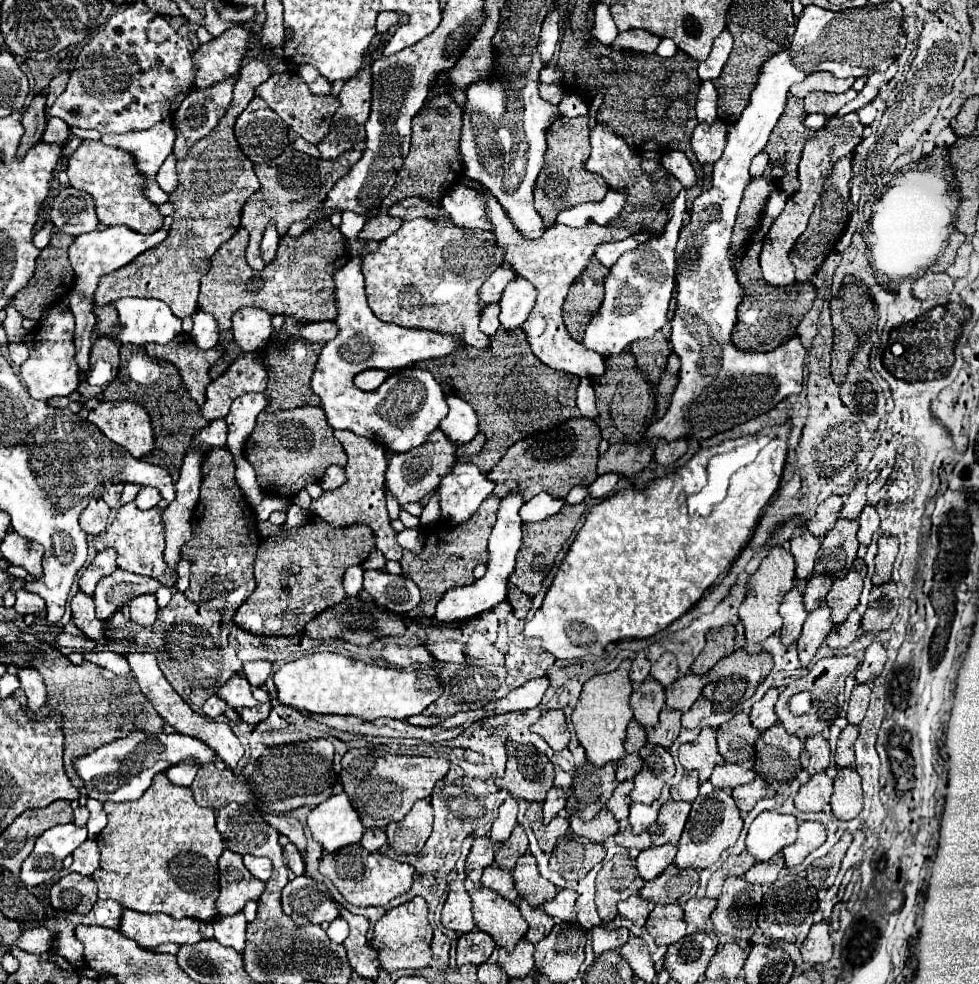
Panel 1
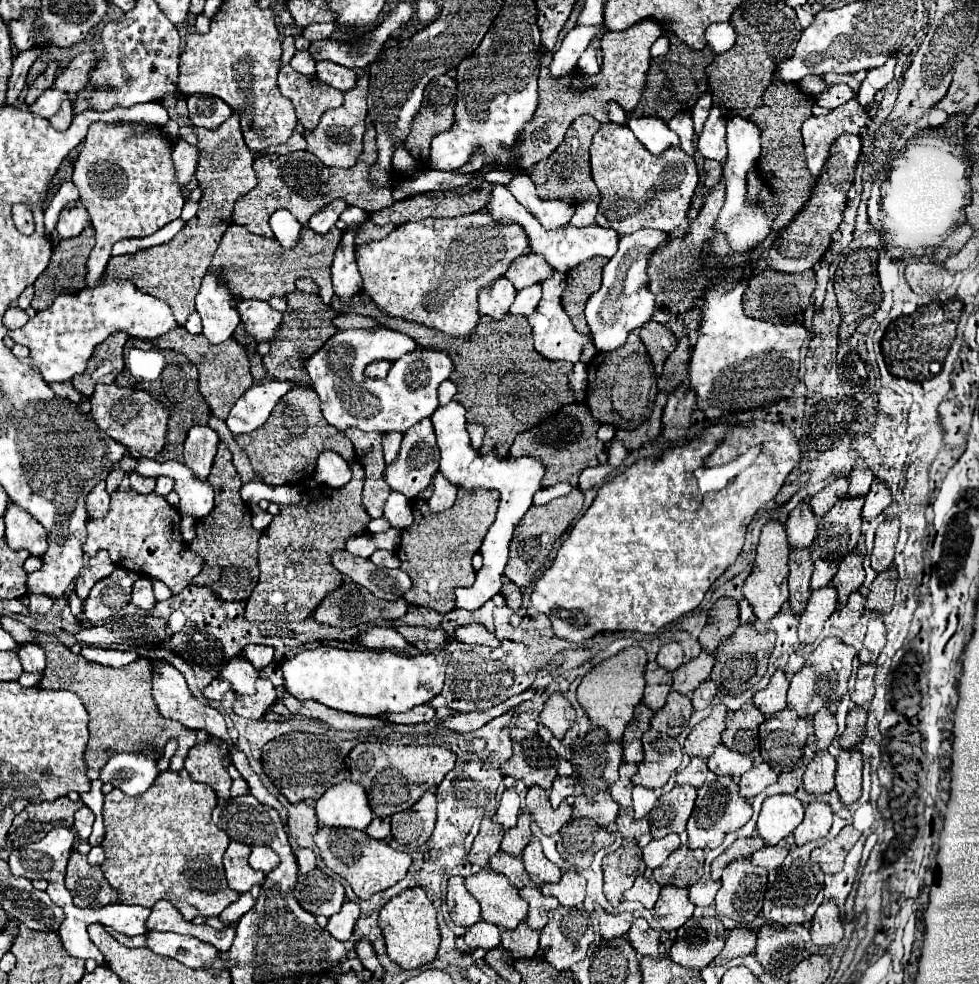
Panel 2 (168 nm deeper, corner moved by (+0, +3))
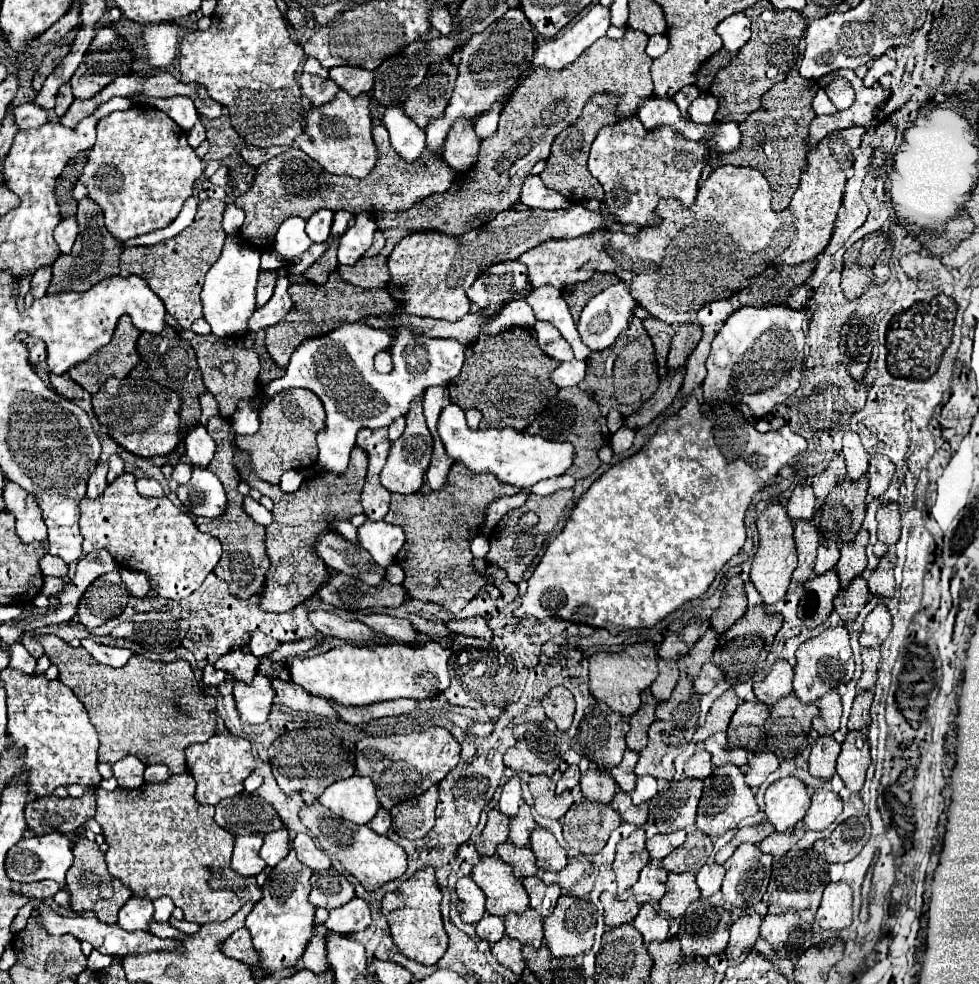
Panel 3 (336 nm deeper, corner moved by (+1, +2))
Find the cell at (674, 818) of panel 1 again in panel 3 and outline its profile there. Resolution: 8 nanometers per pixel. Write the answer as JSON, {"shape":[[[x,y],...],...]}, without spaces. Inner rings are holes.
{"shape":[[[682,778],[670,784],[668,792],[652,798],[650,818],[660,834],[670,834],[680,828],[694,826],[696,806],[702,794],[702,782]]]}

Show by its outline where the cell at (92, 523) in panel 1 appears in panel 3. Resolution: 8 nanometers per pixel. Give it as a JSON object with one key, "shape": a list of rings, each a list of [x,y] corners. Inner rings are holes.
{"shape":[[[98,464],[96,470],[92,472],[90,480],[88,480],[88,492],[86,492],[86,498],[90,500],[98,500],[106,488],[106,472],[108,472],[108,464]]]}

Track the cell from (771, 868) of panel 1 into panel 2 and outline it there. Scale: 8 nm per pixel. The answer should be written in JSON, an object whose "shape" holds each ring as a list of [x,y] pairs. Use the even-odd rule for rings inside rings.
{"shape":[[[785,837],[777,845],[765,845],[759,851],[755,851],[751,855],[751,861],[755,865],[767,867],[767,869],[775,869],[775,867],[779,867],[783,863],[783,859],[787,857],[787,853],[789,853],[791,847],[793,847],[793,837]]]}

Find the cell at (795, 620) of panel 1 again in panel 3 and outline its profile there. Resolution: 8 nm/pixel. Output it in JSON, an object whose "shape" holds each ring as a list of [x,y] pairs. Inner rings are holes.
{"shape":[[[798,522],[794,526],[794,544],[798,554],[798,566],[792,574],[792,580],[796,584],[806,584],[812,574],[816,548],[818,548],[818,532],[812,522]]]}

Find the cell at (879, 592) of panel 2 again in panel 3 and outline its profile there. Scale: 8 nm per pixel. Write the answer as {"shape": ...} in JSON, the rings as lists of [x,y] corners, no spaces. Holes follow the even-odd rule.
{"shape":[[[888,550],[880,558],[878,568],[872,572],[868,580],[868,588],[872,594],[882,598],[894,598],[894,566],[896,566],[896,554],[894,550]]]}

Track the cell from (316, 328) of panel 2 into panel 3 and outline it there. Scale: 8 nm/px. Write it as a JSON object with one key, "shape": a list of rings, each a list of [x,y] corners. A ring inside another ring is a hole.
{"shape":[[[336,270],[330,274],[330,278],[322,286],[316,286],[312,282],[290,286],[290,298],[294,302],[292,310],[278,324],[274,324],[266,330],[266,350],[278,368],[288,366],[292,352],[304,340],[318,338],[326,332],[332,332],[334,328],[338,328],[342,324],[358,322],[366,314],[382,316],[382,314],[392,314],[398,308],[398,304],[392,300],[392,296],[388,296],[386,288],[372,288],[372,290],[356,288],[356,286],[348,284],[346,280],[342,280],[342,276]]]}

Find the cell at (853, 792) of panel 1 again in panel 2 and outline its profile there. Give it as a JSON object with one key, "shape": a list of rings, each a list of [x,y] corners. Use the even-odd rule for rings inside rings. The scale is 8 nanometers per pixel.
{"shape":[[[841,749],[837,757],[837,775],[835,789],[843,801],[843,805],[851,805],[861,797],[861,769],[863,755],[859,749]]]}

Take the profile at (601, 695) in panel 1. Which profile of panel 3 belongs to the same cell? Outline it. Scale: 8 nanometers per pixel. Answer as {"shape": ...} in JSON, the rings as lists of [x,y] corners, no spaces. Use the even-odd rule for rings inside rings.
{"shape":[[[638,642],[618,654],[594,654],[590,658],[590,694],[598,702],[606,702],[612,712],[618,712],[620,716],[632,716],[640,706],[642,690],[646,690],[658,676],[656,660],[658,656],[654,642]]]}

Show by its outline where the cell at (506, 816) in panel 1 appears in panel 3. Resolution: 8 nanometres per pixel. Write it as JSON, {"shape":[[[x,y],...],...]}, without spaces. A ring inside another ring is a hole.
{"shape":[[[514,776],[512,780],[508,780],[504,784],[504,790],[502,790],[502,796],[500,796],[500,804],[498,804],[498,810],[504,814],[504,816],[516,816],[518,808],[524,804],[522,800],[522,790],[520,790],[520,778]]]}

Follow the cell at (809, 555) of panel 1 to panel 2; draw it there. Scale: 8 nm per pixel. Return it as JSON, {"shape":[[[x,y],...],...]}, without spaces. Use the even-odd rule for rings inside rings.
{"shape":[[[801,501],[789,513],[785,529],[787,529],[787,537],[789,537],[789,543],[793,549],[811,545],[811,541],[815,539],[815,533],[817,533],[817,517],[813,515],[809,503]]]}

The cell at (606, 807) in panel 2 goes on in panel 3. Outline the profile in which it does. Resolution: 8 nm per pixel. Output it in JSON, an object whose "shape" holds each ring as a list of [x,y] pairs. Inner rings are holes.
{"shape":[[[590,764],[590,770],[588,774],[582,776],[580,780],[580,790],[582,790],[582,796],[586,800],[592,800],[592,802],[600,802],[600,804],[610,804],[612,798],[616,796],[618,788],[616,788],[616,782],[612,780],[610,774],[598,774],[596,772],[596,764]]]}

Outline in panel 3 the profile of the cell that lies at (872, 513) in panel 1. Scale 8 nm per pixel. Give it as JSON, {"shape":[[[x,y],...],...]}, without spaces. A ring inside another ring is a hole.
{"shape":[[[872,456],[870,458],[870,468],[868,468],[866,476],[868,476],[868,484],[870,484],[868,494],[872,498],[880,498],[888,490],[894,470],[896,470],[896,466],[886,456]]]}

